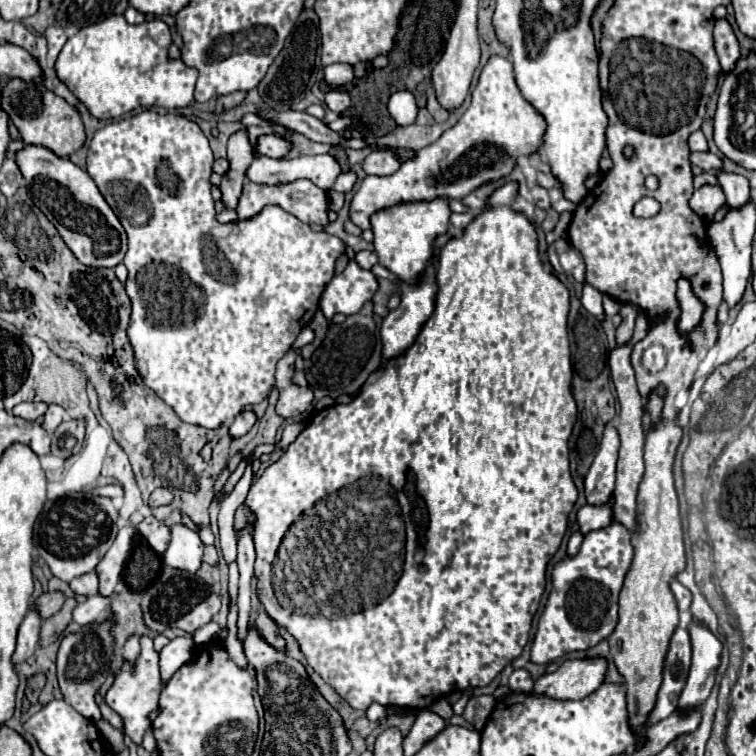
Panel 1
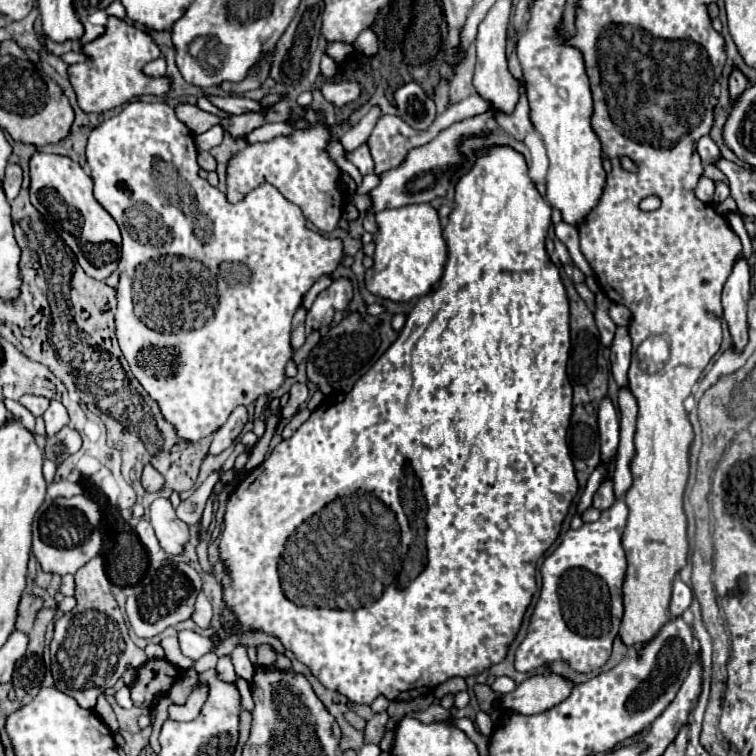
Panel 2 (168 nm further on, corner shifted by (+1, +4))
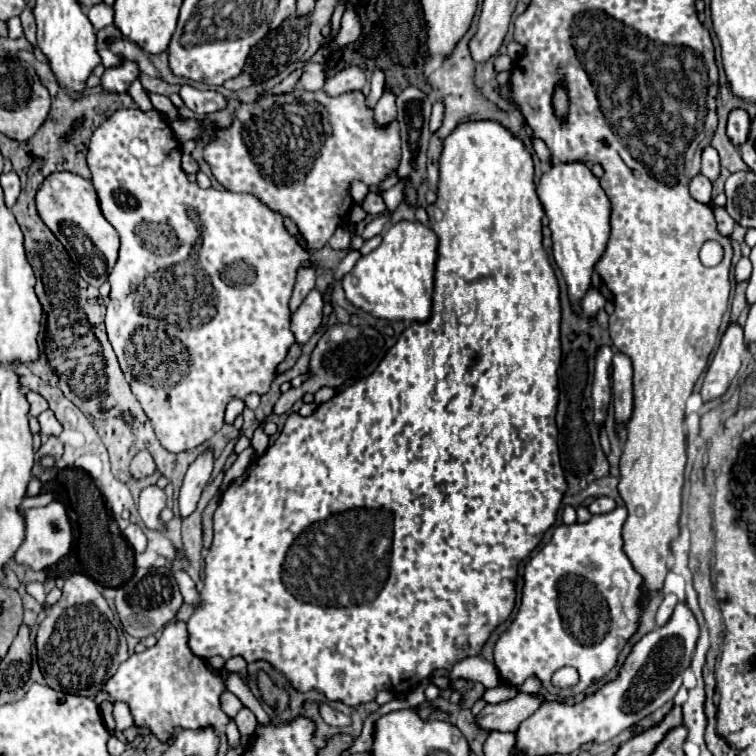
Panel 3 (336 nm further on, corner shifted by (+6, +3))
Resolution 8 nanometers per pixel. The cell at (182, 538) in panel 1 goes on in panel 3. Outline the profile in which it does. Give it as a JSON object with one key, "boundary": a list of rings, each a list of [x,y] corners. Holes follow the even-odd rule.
{"boundary":[[[148,485],[140,491],[138,497],[138,515],[150,529],[162,529],[162,521],[158,519],[160,511],[166,507],[166,493],[158,485]]]}

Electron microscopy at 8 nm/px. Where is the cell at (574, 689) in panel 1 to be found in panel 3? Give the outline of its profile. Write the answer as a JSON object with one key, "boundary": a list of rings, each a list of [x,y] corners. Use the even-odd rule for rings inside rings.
{"boundary":[[[518,693],[514,699],[498,703],[498,705],[486,705],[476,717],[476,727],[484,731],[516,731],[524,719],[528,719],[542,703],[540,695],[526,695]]]}

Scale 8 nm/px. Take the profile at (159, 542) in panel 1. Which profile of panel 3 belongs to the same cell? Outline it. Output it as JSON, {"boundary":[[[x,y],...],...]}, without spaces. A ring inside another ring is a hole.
{"boundary":[[[130,523],[126,529],[124,529],[124,537],[126,541],[130,543],[130,547],[136,551],[136,553],[142,553],[146,549],[146,535],[142,533],[142,529],[136,525],[136,523]]]}

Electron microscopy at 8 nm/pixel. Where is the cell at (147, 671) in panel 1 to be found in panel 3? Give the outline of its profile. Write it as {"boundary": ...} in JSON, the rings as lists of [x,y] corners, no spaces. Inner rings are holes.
{"boundary":[[[114,703],[114,719],[116,719],[116,731],[124,731],[132,725],[130,709],[124,703]]]}

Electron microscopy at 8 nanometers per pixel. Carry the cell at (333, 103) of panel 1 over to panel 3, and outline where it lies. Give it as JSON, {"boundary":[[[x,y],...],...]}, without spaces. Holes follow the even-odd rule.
{"boundary":[[[346,67],[340,73],[336,73],[334,77],[326,79],[324,83],[324,91],[332,97],[348,93],[348,91],[358,91],[362,89],[366,83],[366,75],[360,67]]]}

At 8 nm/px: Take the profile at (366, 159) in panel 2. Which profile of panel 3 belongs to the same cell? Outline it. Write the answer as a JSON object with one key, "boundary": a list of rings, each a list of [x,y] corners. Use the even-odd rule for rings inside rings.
{"boundary":[[[296,87],[290,93],[258,95],[254,101],[242,101],[236,107],[236,117],[230,127],[204,125],[196,119],[172,119],[172,133],[180,143],[198,141],[208,131],[208,143],[204,147],[204,161],[210,165],[212,175],[228,191],[240,191],[256,195],[268,209],[290,217],[306,241],[308,249],[322,249],[336,227],[348,223],[350,209],[354,205],[350,197],[350,185],[362,181],[366,185],[380,185],[400,163],[400,127],[398,121],[380,127],[374,121],[374,111],[366,105],[362,91],[350,91],[348,95],[330,97],[322,89],[306,91]]]}

